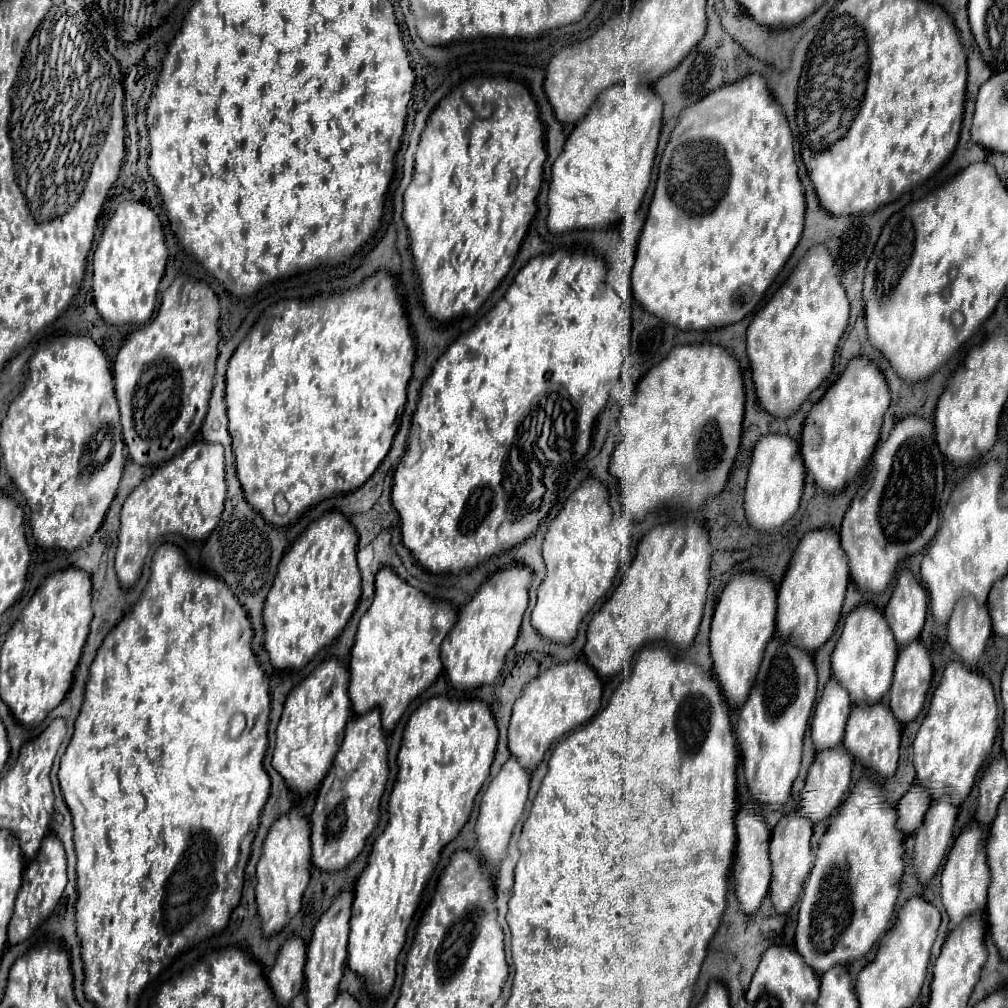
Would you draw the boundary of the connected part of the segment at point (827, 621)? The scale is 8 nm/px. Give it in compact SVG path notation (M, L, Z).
M827 527L805 533L799 547L795 549L791 565L785 573L785 581L781 581L779 587L777 631L781 637L809 653L815 653L819 647L823 647L841 619L847 585L849 569L839 545L839 535Z

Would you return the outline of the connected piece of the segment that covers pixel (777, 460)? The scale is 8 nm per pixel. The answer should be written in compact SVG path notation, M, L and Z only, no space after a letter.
M765 435L757 441L753 449L753 459L749 465L749 477L745 485L745 513L751 527L757 531L777 531L781 529L799 509L805 483L805 465L795 443L789 435Z

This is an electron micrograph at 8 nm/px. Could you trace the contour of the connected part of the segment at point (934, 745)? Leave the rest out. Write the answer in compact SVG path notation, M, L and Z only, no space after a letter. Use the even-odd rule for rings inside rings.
M959 661L947 665L931 699L927 717L913 741L913 763L919 783L927 789L943 785L949 799L961 805L969 797L977 773L993 749L997 727L997 701L991 681L969 671Z

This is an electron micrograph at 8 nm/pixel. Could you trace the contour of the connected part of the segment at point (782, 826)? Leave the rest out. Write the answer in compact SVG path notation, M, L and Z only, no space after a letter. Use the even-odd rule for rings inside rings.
M789 813L781 817L777 823L773 837L771 837L771 867L773 867L773 879L769 889L769 899L777 913L787 913L799 899L799 893L803 891L803 883L813 867L813 855L811 855L811 835L813 825L799 813Z

